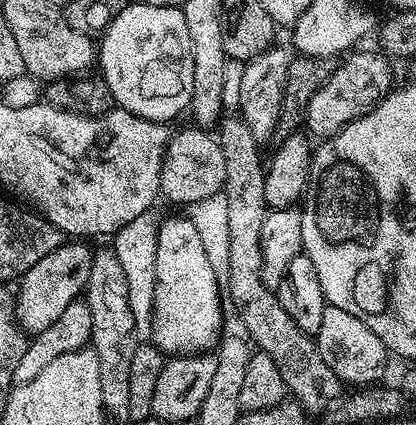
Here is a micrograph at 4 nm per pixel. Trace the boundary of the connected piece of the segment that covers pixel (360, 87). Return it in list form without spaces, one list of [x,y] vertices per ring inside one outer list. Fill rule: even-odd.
[[[361,50],[347,53],[333,67],[324,85],[308,100],[304,126],[306,124],[305,129],[314,138],[315,136],[318,140],[333,138],[349,122],[364,116],[381,98],[385,98],[390,93],[392,89],[390,81],[394,78],[393,72],[390,71],[391,59],[381,52],[373,54],[370,50]]]

